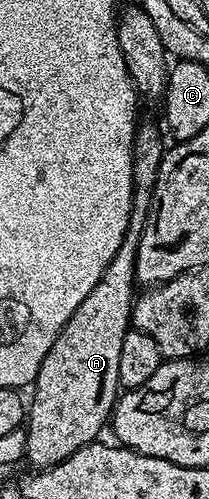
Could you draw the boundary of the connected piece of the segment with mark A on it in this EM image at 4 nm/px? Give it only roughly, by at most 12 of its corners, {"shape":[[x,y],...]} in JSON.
{"shape":[[140,122],[129,223],[42,361],[26,460],[94,442],[120,392],[121,344],[164,132]]}

